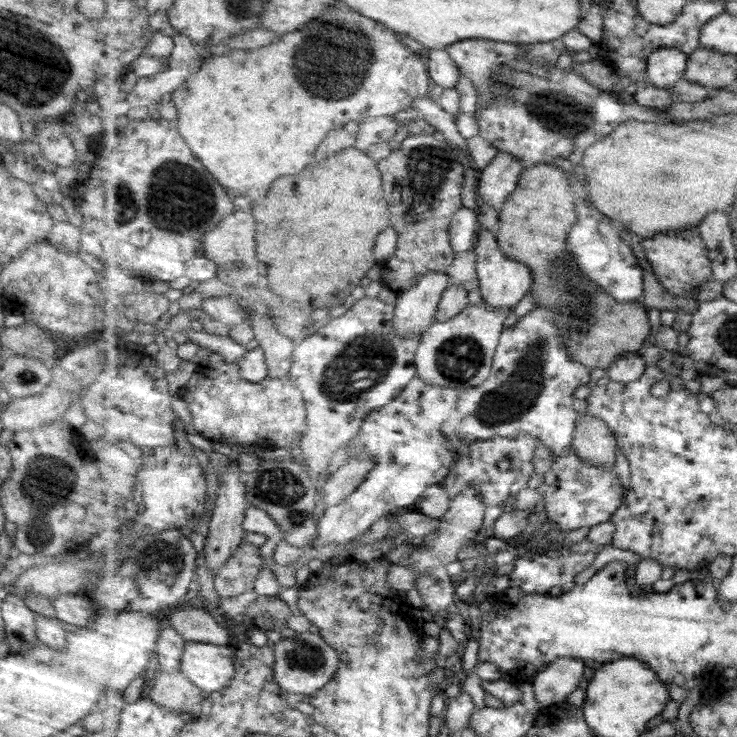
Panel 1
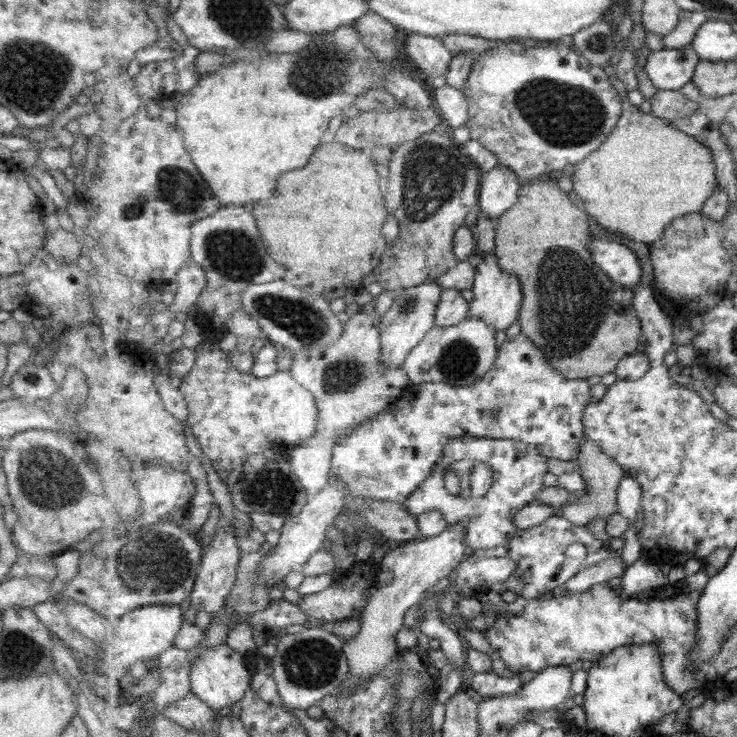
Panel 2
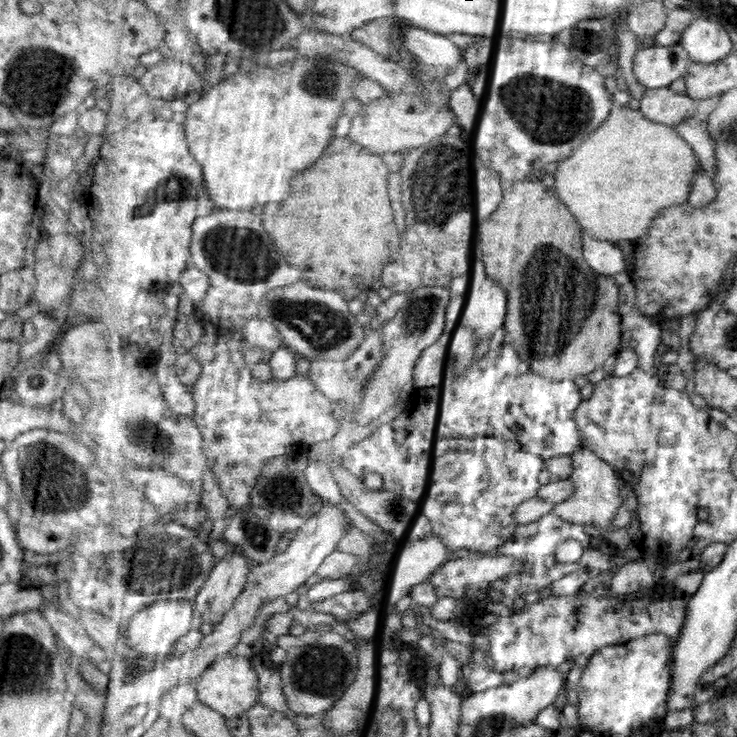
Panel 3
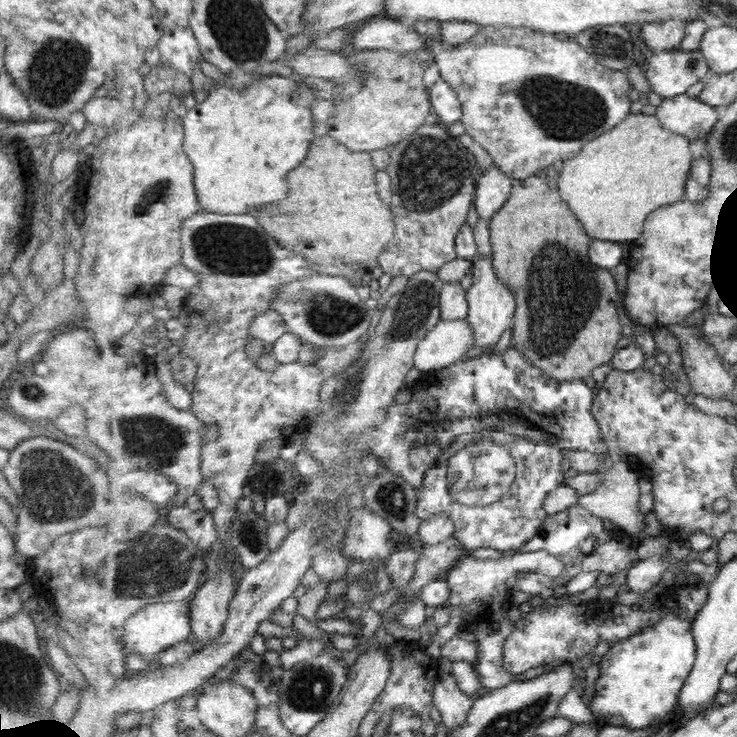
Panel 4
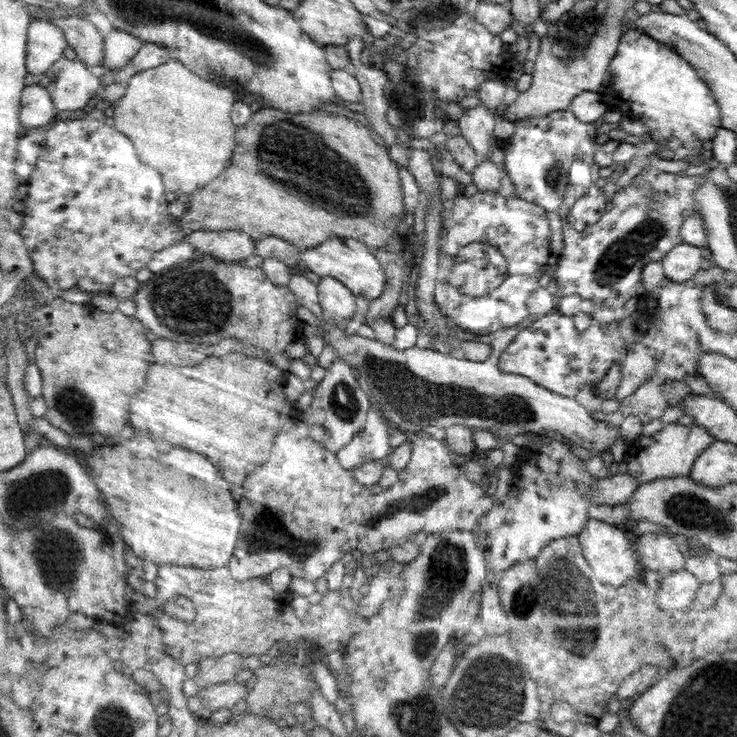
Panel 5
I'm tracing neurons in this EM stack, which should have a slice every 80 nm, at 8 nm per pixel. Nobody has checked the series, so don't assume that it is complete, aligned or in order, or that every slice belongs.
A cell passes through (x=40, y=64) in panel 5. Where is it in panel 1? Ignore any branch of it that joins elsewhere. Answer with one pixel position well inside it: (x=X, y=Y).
(x=728, y=34)

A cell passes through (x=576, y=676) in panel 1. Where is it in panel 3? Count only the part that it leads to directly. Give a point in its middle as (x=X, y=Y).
(x=487, y=718)

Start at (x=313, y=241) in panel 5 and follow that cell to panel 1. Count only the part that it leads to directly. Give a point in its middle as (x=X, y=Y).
(x=536, y=222)

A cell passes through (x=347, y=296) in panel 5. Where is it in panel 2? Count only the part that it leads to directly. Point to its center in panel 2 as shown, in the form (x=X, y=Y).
(x=453, y=309)

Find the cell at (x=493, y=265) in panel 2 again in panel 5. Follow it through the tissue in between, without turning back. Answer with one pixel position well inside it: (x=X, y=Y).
(x=352, y=261)

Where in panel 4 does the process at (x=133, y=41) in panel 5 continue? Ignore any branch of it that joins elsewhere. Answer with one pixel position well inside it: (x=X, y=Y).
(x=682, y=114)

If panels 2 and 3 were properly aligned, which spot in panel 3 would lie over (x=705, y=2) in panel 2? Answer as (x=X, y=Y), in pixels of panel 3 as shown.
(x=694, y=0)

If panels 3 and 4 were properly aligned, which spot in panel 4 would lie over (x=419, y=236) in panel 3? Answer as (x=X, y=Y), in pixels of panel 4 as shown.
(x=411, y=223)

